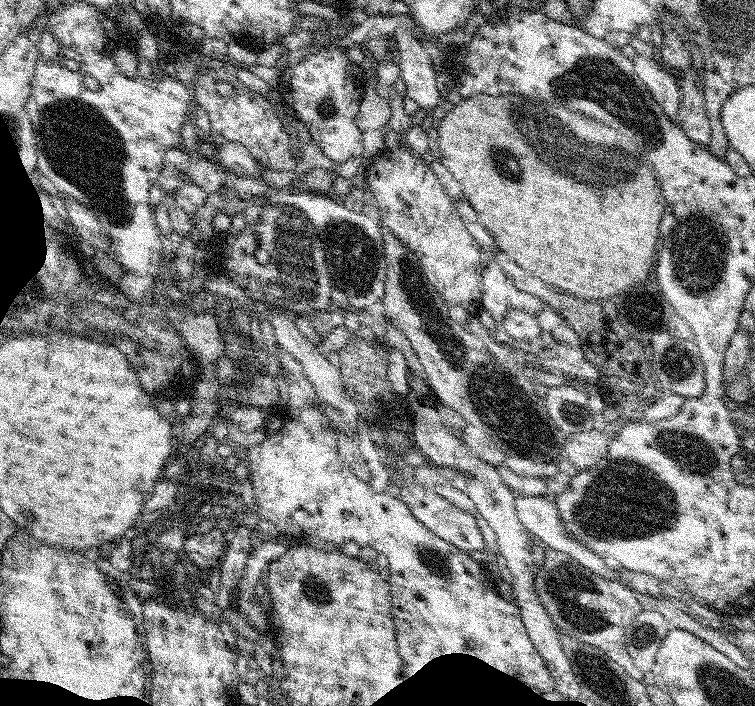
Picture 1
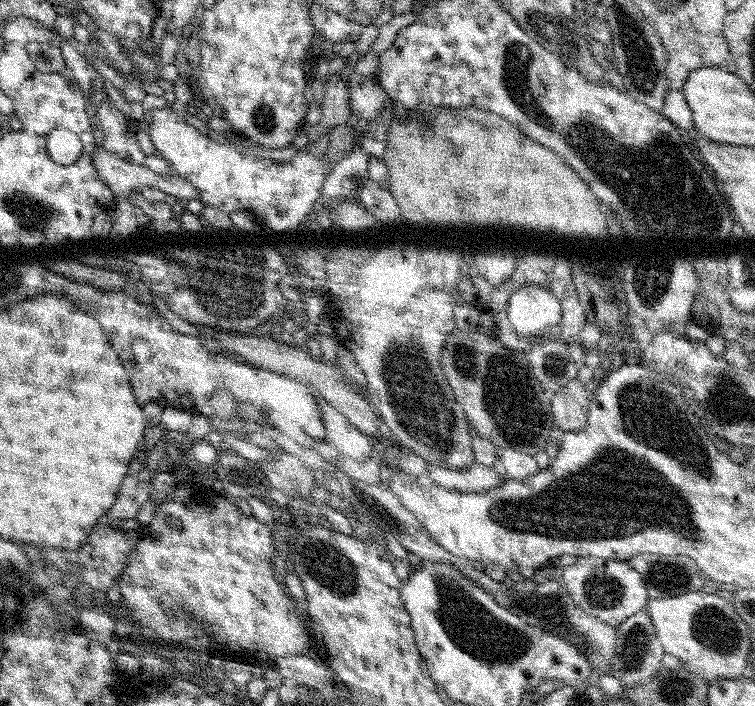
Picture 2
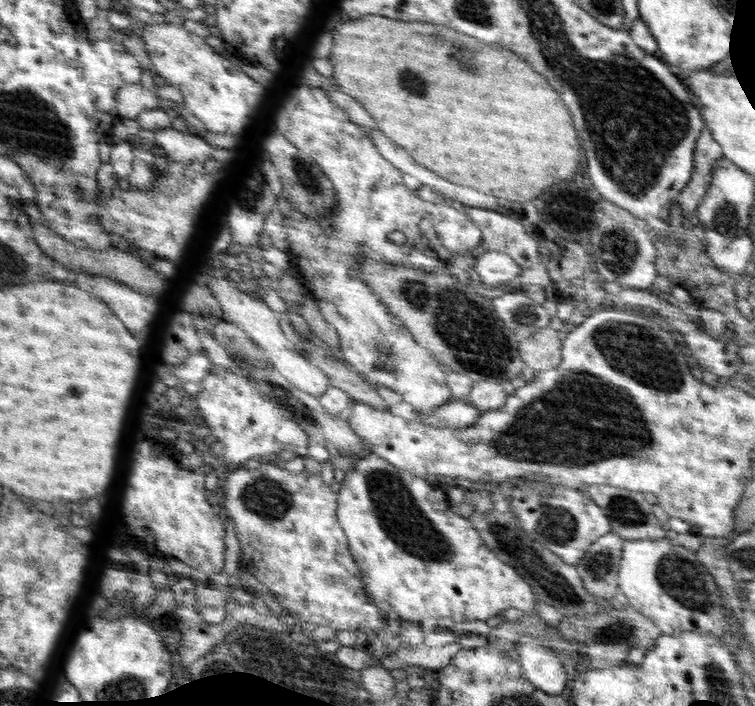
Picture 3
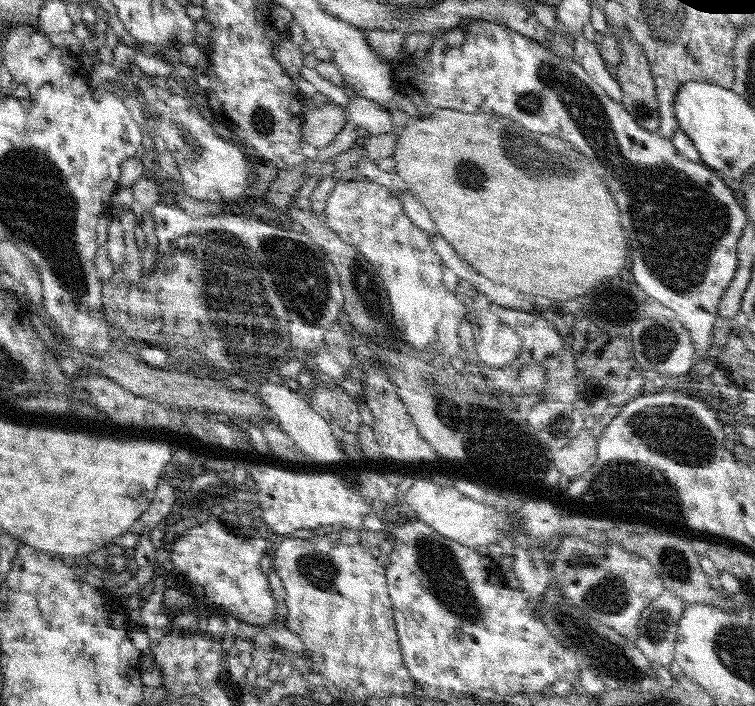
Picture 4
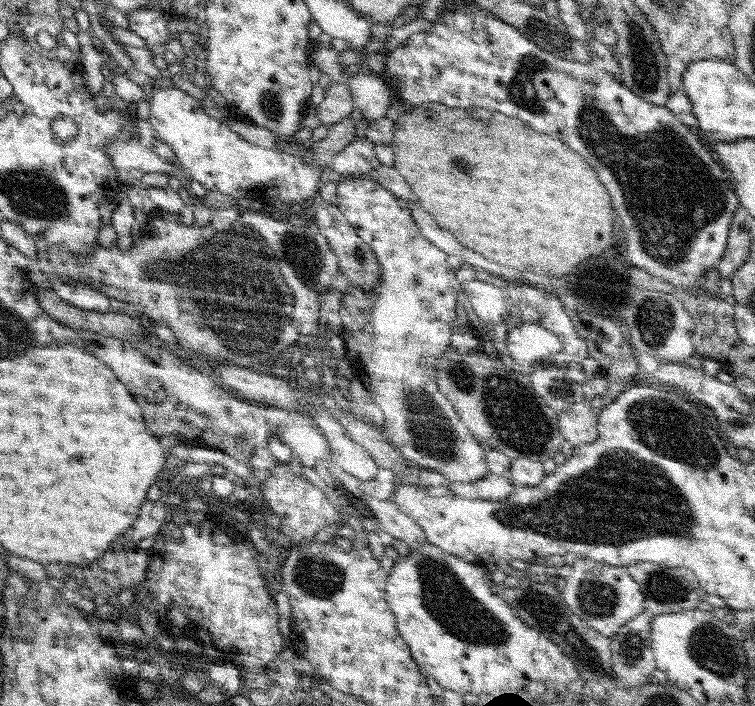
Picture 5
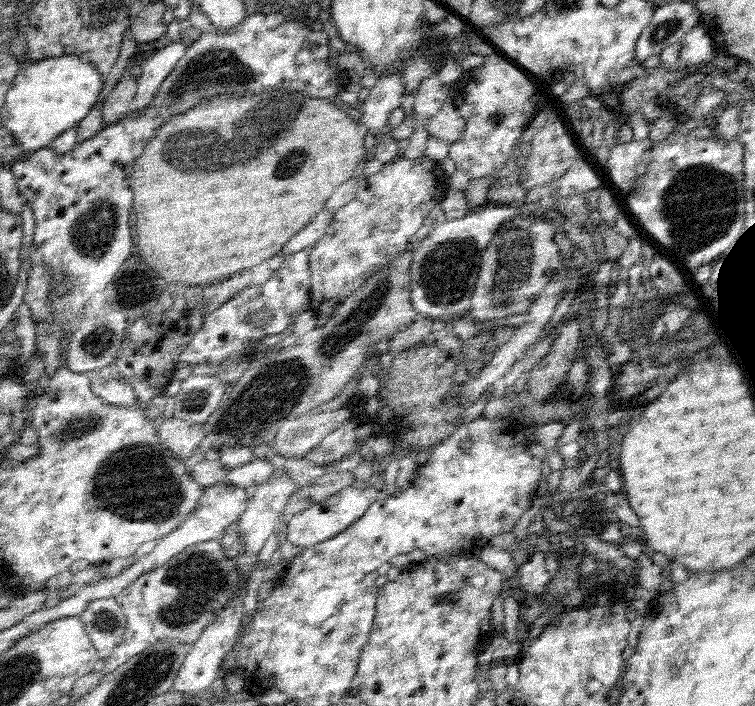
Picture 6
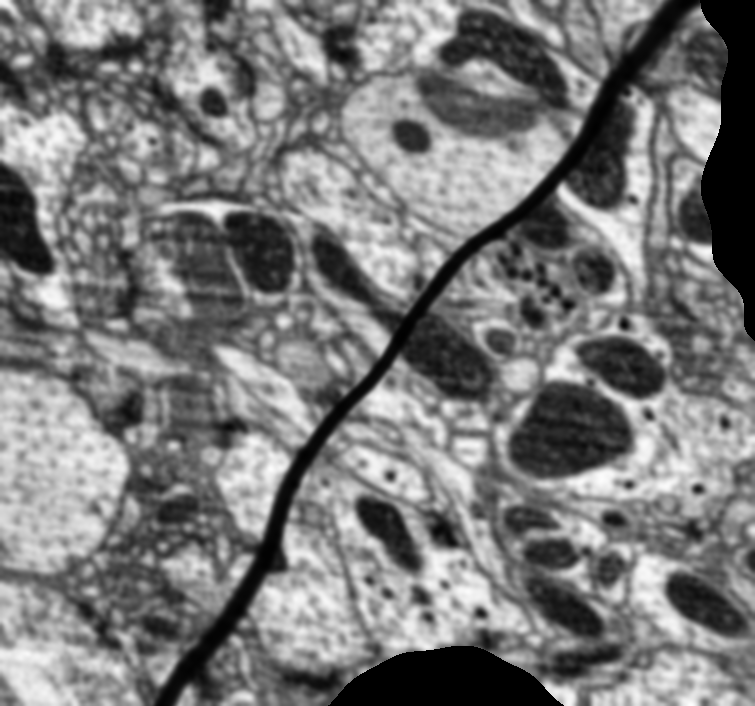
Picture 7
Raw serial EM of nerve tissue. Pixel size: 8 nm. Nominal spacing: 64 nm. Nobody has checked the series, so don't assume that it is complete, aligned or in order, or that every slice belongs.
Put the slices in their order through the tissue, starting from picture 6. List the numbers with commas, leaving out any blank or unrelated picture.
6, 1, 7, 4, 3, 5, 2

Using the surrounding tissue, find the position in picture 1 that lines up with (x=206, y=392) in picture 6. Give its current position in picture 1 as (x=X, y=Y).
(x=564, y=407)

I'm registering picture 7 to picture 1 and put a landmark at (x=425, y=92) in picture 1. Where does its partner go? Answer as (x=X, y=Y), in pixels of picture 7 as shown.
(x=320, y=81)

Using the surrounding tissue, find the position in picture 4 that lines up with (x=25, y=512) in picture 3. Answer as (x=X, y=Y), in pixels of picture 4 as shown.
(x=39, y=564)

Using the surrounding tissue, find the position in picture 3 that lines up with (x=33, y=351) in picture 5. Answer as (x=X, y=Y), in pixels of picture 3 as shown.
(x=23, y=282)

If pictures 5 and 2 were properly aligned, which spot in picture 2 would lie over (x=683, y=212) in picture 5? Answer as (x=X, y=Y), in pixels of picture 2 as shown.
(x=682, y=231)

